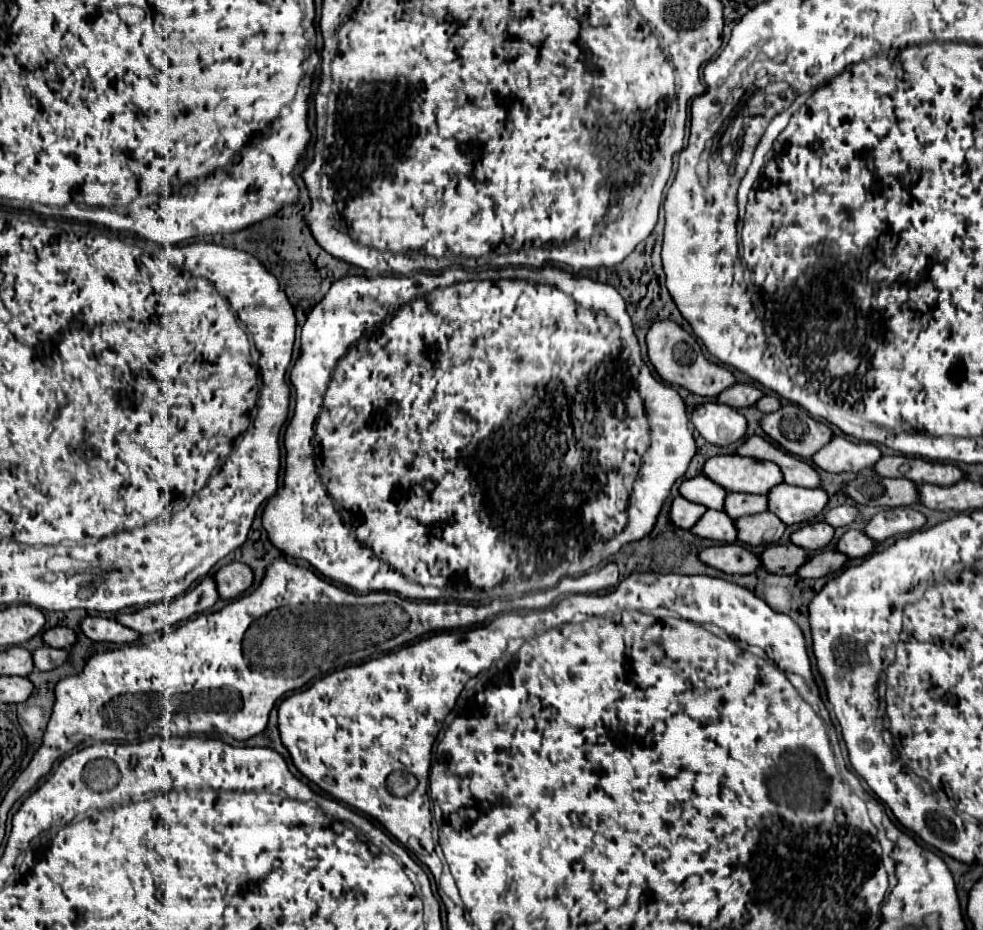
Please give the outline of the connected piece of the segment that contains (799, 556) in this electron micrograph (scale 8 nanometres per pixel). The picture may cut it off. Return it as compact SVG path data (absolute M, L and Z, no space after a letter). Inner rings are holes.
M781 543L771 545L761 553L763 569L779 575L793 575L799 567L803 567L809 559L809 553L805 549L799 549L795 543Z

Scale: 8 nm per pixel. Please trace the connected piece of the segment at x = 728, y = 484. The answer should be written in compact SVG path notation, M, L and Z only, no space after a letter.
M739 455L711 457L705 463L703 473L721 487L725 487L727 491L739 493L767 495L775 485L783 481L779 465Z

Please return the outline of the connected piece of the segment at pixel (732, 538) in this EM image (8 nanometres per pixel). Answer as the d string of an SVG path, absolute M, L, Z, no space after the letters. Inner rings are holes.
M709 509L691 531L699 537L721 541L721 543L735 543L737 541L735 521L731 517L727 517L727 513L715 511L715 509Z

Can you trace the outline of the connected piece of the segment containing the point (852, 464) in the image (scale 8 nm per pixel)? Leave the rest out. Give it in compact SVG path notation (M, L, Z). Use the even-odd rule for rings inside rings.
M833 437L829 445L825 445L819 453L815 453L813 463L829 473L851 471L859 473L863 469L873 469L881 459L881 449L873 443L857 443L845 437Z

